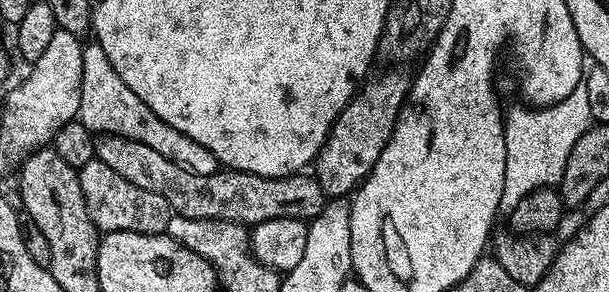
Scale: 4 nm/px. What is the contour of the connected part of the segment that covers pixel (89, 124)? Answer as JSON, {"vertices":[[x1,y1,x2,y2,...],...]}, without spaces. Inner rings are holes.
{"vertices":[[96,42,82,44,83,50,83,85,80,89,80,108,77,119,82,121,82,125,88,131,95,134,109,134,112,136,123,136,136,142,142,142,144,146,152,146,152,150,157,150,168,158,168,162,176,162,180,170,188,170,188,174,212,174,216,171,216,161,214,155,198,142,192,142,180,130,172,130,166,122,156,118,128,86,112,70,112,62,104,54,104,50]]}

